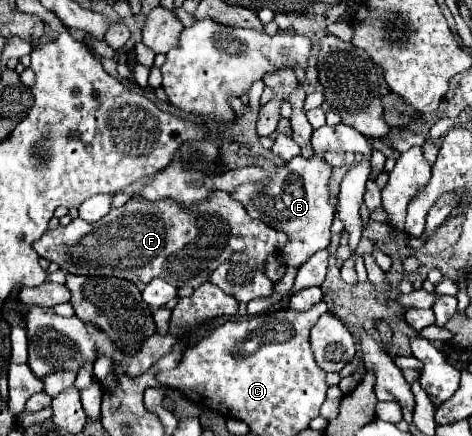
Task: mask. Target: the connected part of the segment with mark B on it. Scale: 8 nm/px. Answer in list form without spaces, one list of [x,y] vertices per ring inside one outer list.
[[[292,107],[290,125],[292,125],[292,139],[302,147],[302,155],[294,157],[290,163],[282,167],[274,167],[272,163],[264,159],[260,161],[250,159],[254,165],[260,165],[262,169],[270,171],[272,183],[268,187],[262,187],[260,183],[242,185],[232,193],[232,197],[238,199],[246,207],[252,219],[260,219],[266,225],[288,235],[288,243],[280,247],[280,257],[286,261],[286,267],[300,269],[300,265],[304,265],[316,251],[326,249],[330,245],[330,225],[334,217],[334,207],[328,203],[328,177],[330,177],[332,167],[328,165],[324,155],[314,153],[310,147],[312,125],[306,119],[304,109]]]

